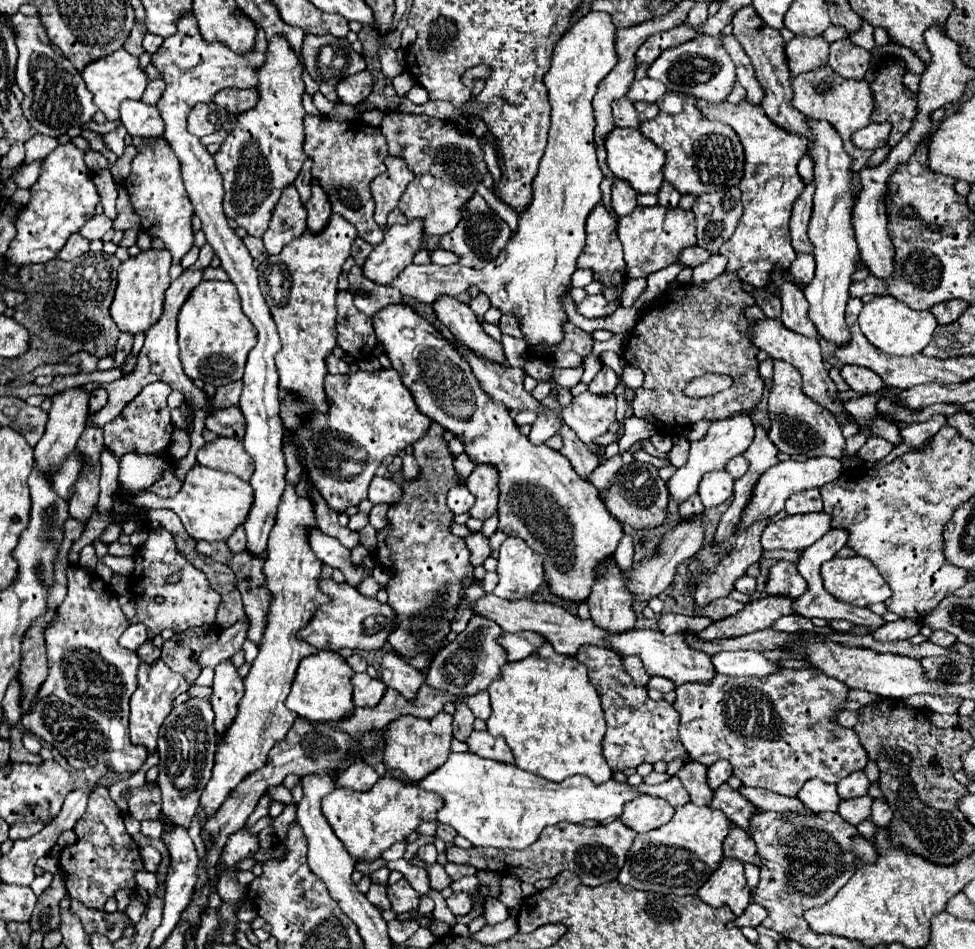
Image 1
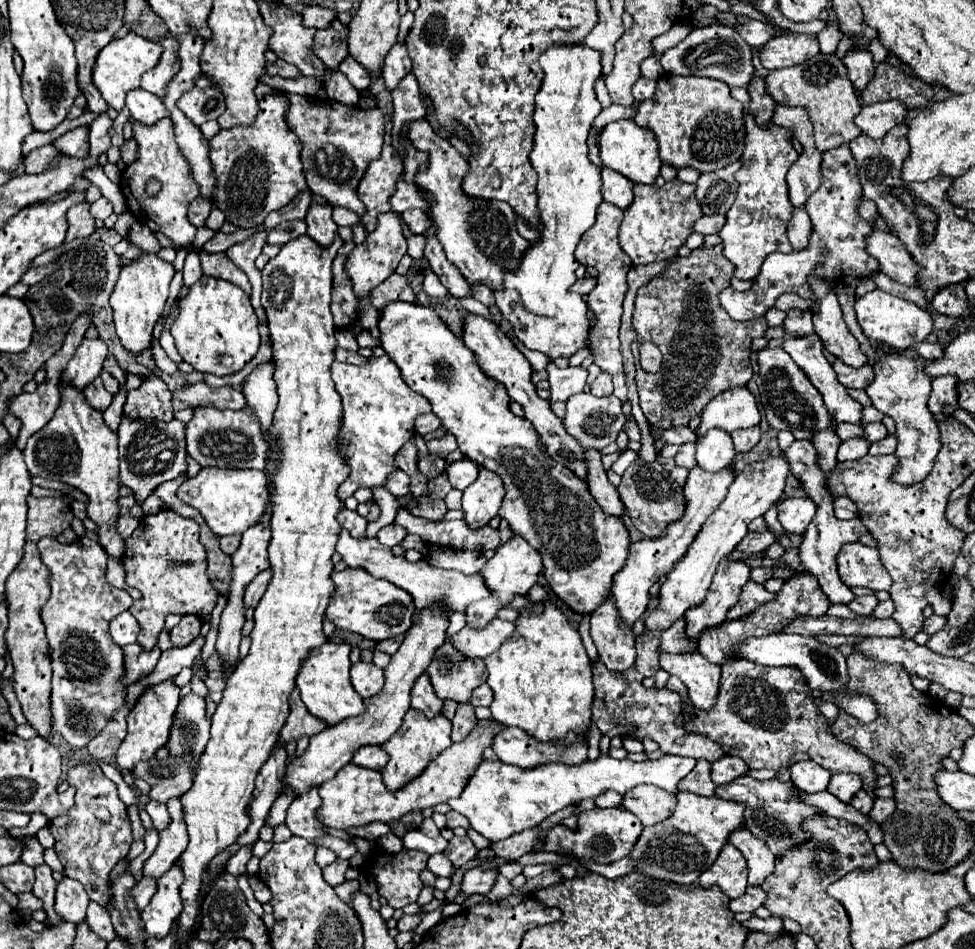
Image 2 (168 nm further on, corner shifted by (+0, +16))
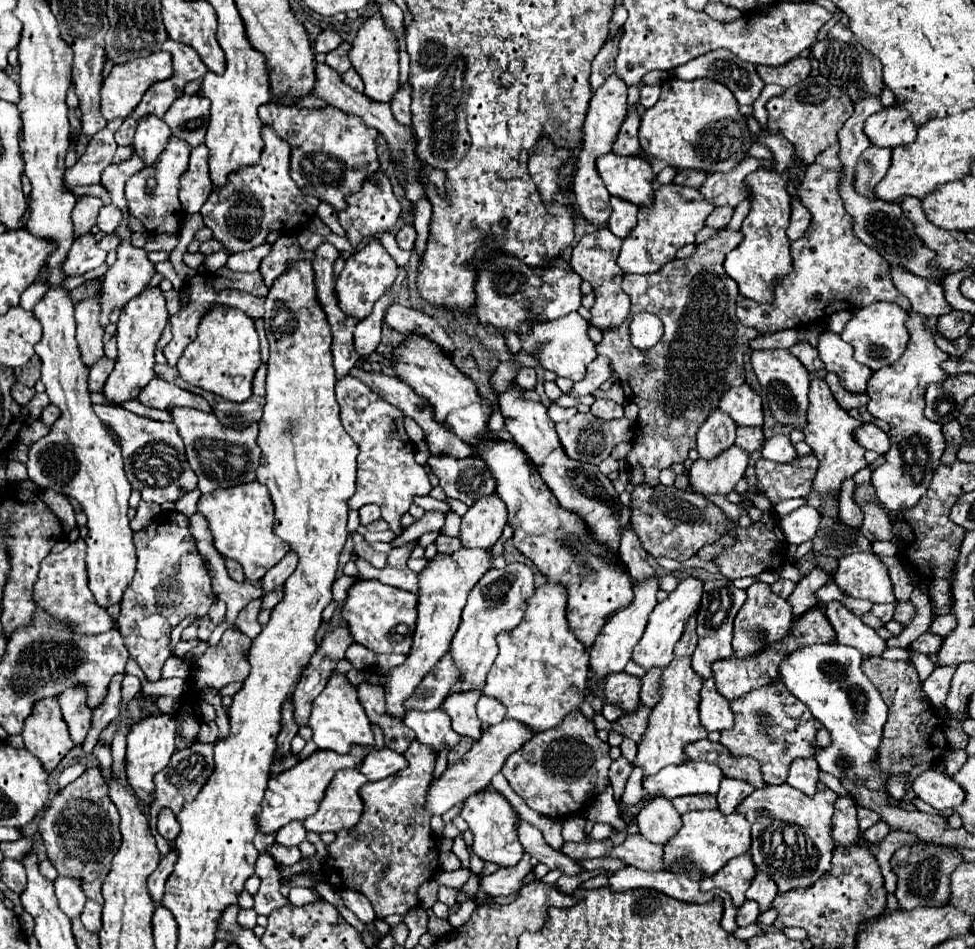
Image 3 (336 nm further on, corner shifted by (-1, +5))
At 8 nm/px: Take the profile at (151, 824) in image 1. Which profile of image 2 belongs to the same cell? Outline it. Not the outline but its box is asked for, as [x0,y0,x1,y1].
[146,802,170,830]

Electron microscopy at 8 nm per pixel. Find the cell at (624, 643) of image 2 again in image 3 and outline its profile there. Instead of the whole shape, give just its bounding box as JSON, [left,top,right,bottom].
[605,673,641,715]

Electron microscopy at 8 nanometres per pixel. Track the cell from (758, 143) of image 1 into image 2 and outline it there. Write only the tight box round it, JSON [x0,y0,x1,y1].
[720,114,798,280]

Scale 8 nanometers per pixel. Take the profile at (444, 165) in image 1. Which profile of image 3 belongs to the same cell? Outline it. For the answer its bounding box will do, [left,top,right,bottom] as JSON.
[395,225,417,251]

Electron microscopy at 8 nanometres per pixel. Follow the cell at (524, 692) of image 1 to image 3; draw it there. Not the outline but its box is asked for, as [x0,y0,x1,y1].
[483,583,589,733]

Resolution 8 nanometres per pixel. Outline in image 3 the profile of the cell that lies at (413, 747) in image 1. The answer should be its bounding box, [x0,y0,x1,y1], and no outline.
[323,741,439,917]

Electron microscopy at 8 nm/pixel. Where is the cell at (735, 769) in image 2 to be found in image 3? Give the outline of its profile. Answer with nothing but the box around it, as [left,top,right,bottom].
[717,777,753,815]

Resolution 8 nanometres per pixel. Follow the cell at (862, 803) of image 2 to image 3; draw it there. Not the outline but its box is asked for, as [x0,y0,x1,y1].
[857,807,881,831]

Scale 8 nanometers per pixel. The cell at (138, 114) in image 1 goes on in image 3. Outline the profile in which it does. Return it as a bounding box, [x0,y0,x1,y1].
[133,115,171,167]

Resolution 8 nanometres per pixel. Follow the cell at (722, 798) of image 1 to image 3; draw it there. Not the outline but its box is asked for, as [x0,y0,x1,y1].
[737,781,839,893]

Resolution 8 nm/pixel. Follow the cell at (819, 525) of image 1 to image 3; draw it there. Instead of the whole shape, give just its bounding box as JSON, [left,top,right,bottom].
[781,507,821,545]

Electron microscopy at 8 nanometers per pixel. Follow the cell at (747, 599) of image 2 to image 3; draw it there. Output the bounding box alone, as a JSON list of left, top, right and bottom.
[733,583,793,659]

